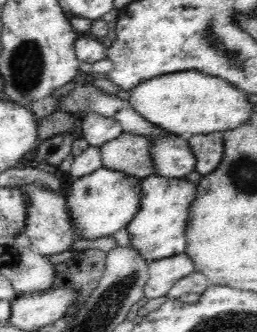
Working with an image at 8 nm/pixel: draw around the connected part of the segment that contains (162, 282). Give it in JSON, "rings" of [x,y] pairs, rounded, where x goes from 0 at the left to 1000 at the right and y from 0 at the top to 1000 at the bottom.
{"rings":[[[716,762],[576,789],[580,834],[560,858],[560,907],[654,892],[677,852],[763,816],[755,786]]]}

